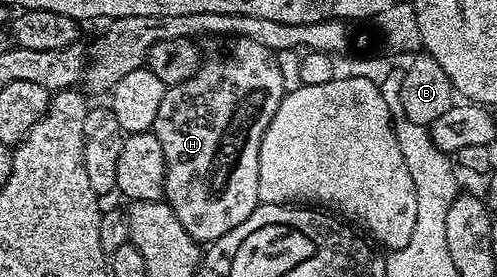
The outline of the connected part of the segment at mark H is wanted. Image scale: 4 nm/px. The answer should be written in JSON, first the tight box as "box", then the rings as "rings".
{"box":[153,37,285,242],"rings":[[[239,37],[224,39],[222,44],[220,52],[200,63],[193,78],[168,87],[165,98],[161,98],[153,129],[165,154],[167,173],[163,191],[166,203],[171,205],[173,214],[177,214],[177,222],[200,242],[210,242],[229,234],[233,226],[241,226],[241,222],[259,207],[257,170],[261,138],[265,138],[265,130],[285,95],[276,53],[261,46],[261,42]]]}

